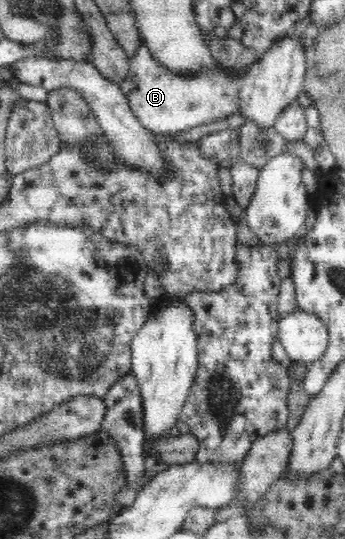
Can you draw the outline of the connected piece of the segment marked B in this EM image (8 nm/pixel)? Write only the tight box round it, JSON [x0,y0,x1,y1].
[125,39,242,135]

